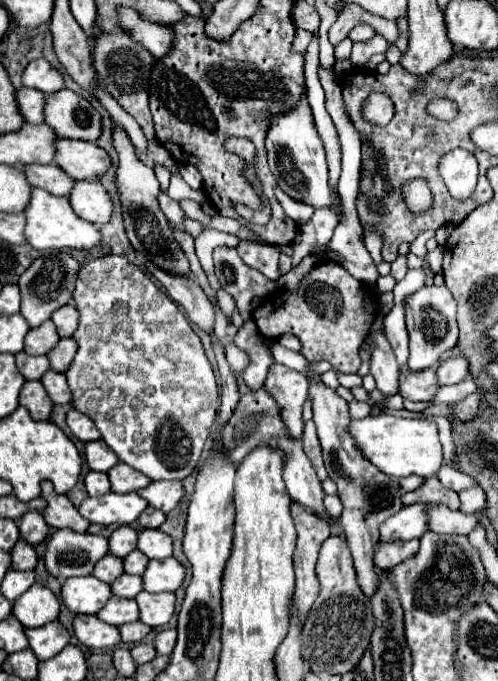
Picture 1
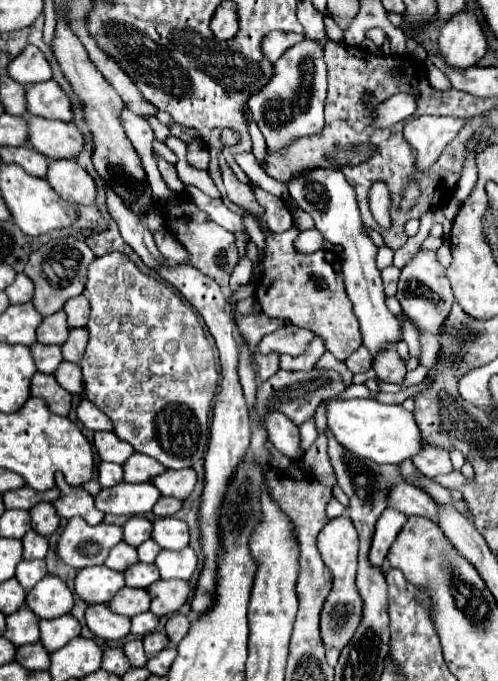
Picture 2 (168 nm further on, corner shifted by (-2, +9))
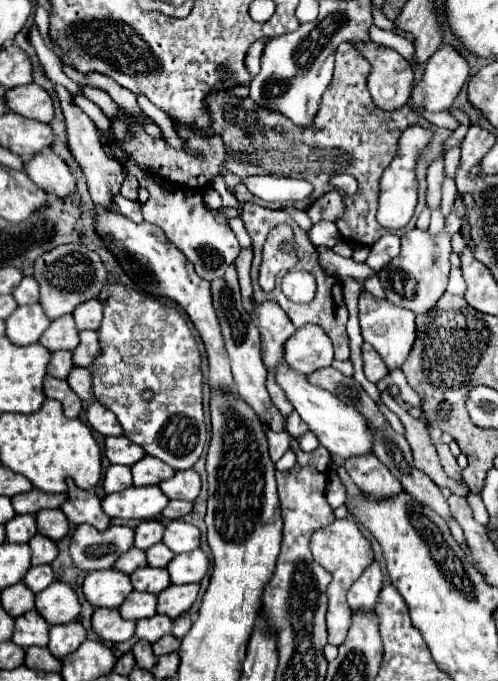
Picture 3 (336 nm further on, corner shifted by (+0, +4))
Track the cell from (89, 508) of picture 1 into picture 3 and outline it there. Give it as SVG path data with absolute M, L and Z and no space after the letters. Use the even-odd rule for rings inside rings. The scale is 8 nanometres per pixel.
M149 485L149 487L129 487L119 493L111 493L103 499L101 505L109 517L149 521L161 515L167 503L169 503L167 495L157 485Z

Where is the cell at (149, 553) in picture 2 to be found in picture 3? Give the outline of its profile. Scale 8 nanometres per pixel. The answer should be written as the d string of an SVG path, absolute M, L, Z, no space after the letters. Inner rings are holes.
M157 543L151 549L147 549L147 559L149 559L149 565L153 565L153 567L167 567L167 563L173 559L173 555L175 553L163 543Z

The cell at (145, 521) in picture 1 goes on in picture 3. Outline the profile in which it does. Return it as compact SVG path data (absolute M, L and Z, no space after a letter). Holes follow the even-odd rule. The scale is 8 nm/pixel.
M171 501L171 503L163 509L163 517L169 519L169 521L171 521L171 519L181 519L181 517L189 515L191 509L193 509L193 503L189 503L189 501Z

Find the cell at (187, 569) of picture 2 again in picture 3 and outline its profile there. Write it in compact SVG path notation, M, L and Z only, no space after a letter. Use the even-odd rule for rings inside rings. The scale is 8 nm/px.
M201 549L183 553L183 555L175 555L173 563L169 563L167 571L171 575L171 583L175 583L175 585L199 583L209 571L209 557Z

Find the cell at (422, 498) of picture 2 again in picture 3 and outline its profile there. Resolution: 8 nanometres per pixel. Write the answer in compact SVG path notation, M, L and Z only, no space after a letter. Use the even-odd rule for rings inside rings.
M375 453L359 455L345 461L345 469L355 485L371 497L393 497L403 491L401 483L389 473L389 469L377 459Z

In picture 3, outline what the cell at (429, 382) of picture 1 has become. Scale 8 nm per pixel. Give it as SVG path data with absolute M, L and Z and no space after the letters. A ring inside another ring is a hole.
M369 343L361 345L361 355L363 355L363 371L365 371L365 377L369 381L377 383L383 377L387 377L383 359L377 355L377 351L373 351L373 347L369 347Z

